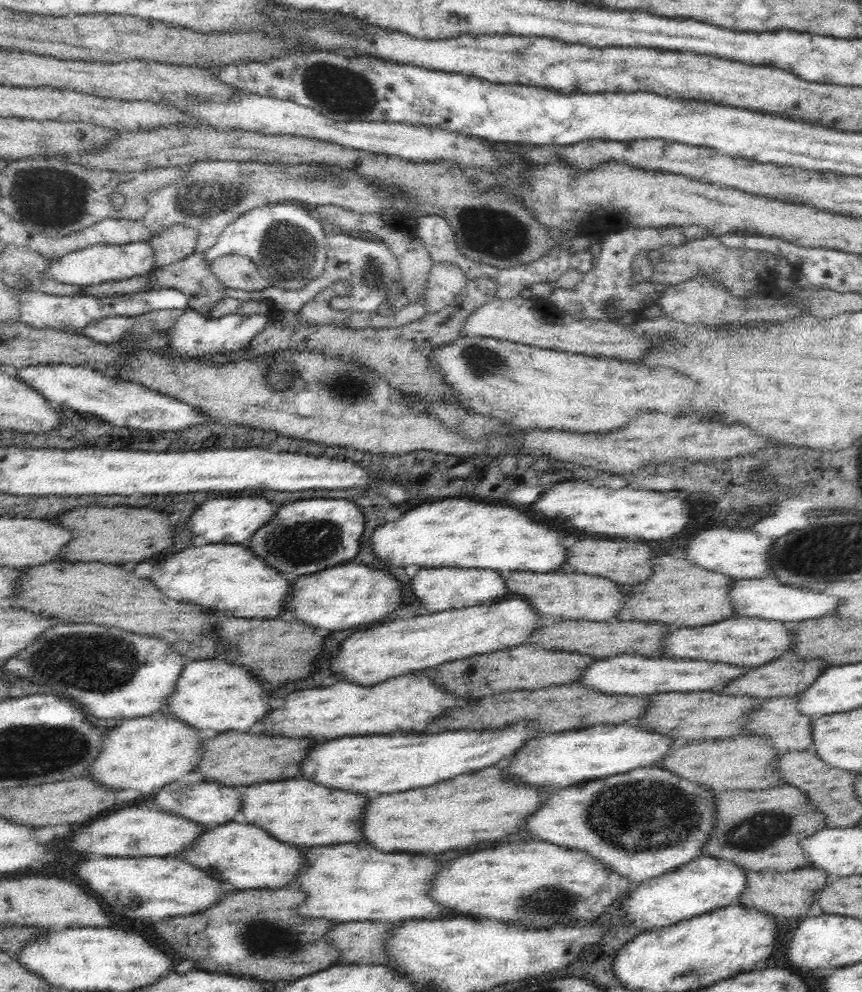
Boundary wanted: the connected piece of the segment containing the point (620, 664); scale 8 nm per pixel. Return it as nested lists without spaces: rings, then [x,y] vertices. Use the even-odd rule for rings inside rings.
[[[624,654],[613,656],[612,658],[595,659],[590,662],[590,666],[582,672],[580,678],[580,685],[586,686],[588,689],[598,691],[604,694],[618,694],[637,697],[640,695],[656,694],[656,692],[706,692],[706,691],[720,691],[724,684],[728,684],[732,678],[740,676],[742,669],[738,666],[729,664],[712,664],[712,662],[690,662],[690,660],[680,660],[674,662],[674,659],[664,659],[658,657],[644,657],[642,655]]]

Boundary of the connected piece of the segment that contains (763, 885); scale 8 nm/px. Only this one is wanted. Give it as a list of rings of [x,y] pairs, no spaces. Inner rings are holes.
[[[812,866],[781,873],[769,870],[744,871],[744,877],[746,877],[746,886],[738,894],[736,904],[756,909],[756,911],[778,921],[786,918],[800,919],[811,913],[813,910],[812,894],[829,882],[828,875],[822,869],[816,869]]]

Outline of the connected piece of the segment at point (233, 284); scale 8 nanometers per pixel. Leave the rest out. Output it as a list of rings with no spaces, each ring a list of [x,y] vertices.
[[[226,255],[216,258],[210,263],[211,271],[216,278],[230,290],[262,290],[268,286],[268,281],[260,277],[258,269],[245,256]]]

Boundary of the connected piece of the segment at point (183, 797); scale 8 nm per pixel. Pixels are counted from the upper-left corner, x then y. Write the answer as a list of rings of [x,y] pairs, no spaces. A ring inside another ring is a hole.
[[[170,782],[168,786],[164,786],[156,796],[154,796],[154,804],[158,808],[162,808],[164,812],[170,812],[170,814],[178,814],[182,819],[198,823],[204,832],[208,828],[214,828],[222,826],[223,823],[228,823],[230,820],[234,820],[234,816],[240,812],[240,794],[234,790],[234,788],[228,788],[228,786],[220,786],[220,784],[210,784],[210,782],[194,782],[192,786],[190,784],[184,784],[184,782]]]

